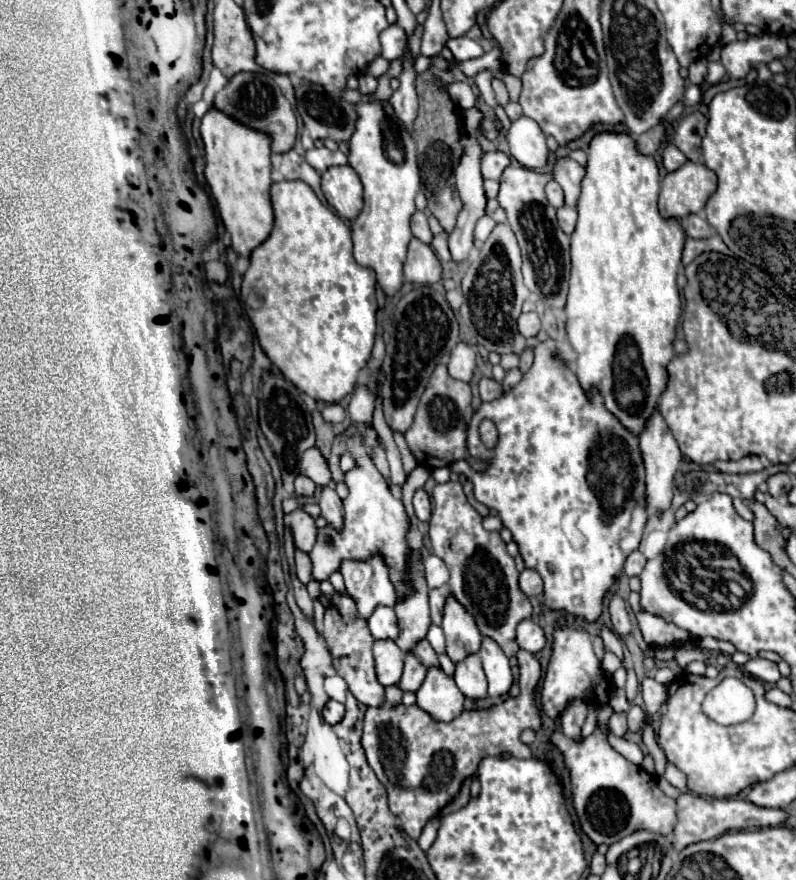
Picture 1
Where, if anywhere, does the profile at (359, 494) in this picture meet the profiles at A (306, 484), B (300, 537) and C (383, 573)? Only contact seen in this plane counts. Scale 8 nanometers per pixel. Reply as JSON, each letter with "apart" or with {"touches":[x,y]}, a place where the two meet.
{"A":"apart","B":{"touches":[315,541]},"C":{"touches":[368,558]}}

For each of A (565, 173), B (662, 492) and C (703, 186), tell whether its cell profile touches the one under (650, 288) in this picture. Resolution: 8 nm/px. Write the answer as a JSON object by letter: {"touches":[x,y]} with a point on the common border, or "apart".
{"A":{"touches":[580,186]},"B":{"touches":[647,418]},"C":{"touches":[657,203]}}

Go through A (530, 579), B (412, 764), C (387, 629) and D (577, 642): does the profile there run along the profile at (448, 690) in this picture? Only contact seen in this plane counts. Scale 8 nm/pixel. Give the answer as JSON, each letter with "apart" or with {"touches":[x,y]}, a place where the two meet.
{"A":"apart","B":{"touches":[435,718]},"C":"apart","D":"apart"}

